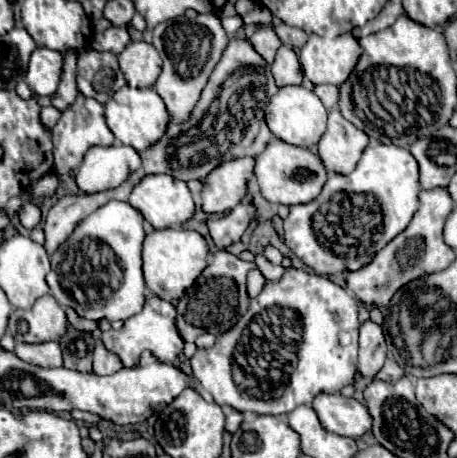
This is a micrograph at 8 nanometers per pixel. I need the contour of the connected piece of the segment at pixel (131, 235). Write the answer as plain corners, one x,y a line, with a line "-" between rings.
109,200
77,224
73,234
51,256
47,284
61,306
73,308
81,318
127,320
143,310
145,280
142,245
145,238
143,216
129,204

